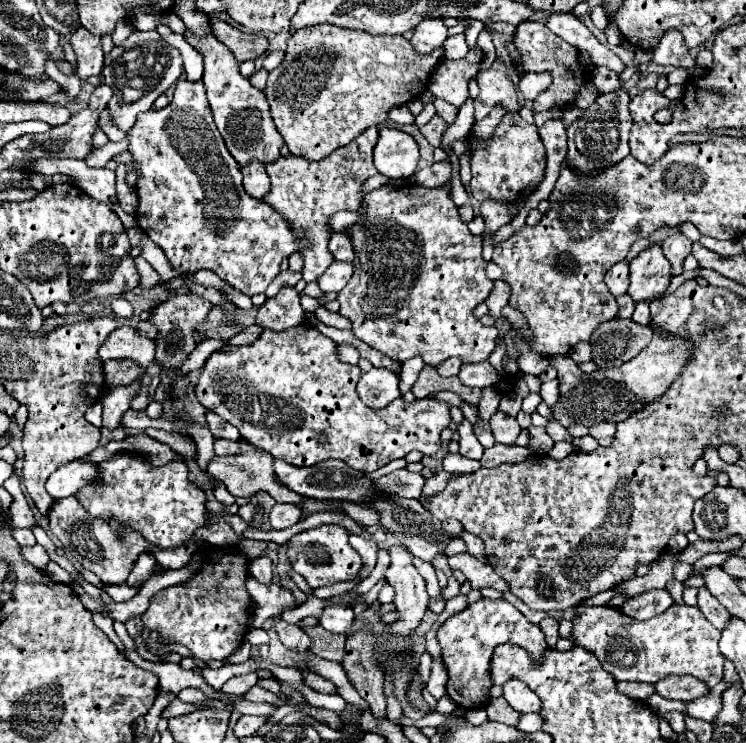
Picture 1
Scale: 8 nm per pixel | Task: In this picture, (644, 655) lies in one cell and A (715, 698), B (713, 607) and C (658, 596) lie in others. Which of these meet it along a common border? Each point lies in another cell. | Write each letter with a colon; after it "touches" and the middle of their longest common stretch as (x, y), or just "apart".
A: touches (715, 684)
B: touches (708, 619)
C: touches (644, 619)

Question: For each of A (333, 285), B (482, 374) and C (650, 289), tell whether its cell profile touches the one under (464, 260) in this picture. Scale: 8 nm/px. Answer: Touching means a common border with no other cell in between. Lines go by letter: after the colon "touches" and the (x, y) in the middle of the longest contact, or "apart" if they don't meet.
A: touches (349, 278)
B: touches (475, 362)
C: apart

